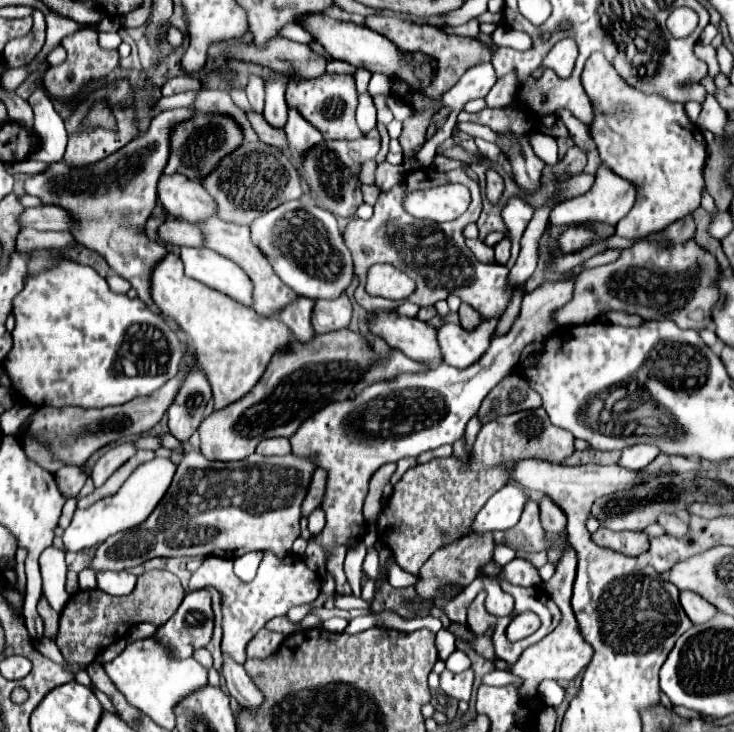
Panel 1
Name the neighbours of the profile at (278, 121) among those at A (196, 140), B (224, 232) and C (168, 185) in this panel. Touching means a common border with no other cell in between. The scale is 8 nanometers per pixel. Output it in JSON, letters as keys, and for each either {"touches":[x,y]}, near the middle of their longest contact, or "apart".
{"A":"apart","B":"apart","C":"apart"}

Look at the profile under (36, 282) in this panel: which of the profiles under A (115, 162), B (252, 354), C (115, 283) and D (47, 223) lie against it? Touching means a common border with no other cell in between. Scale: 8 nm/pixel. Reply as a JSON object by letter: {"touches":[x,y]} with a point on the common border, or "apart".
{"A":{"touches":[147,304]},"B":{"touches":[170,318]},"C":{"touches":[111,289]},"D":"apart"}

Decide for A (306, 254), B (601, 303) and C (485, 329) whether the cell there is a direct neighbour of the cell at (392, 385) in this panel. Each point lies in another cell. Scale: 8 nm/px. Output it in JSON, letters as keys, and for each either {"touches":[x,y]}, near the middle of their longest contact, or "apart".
{"A":"apart","B":{"touches":[564,305]},"C":{"touches":[471,363]}}

